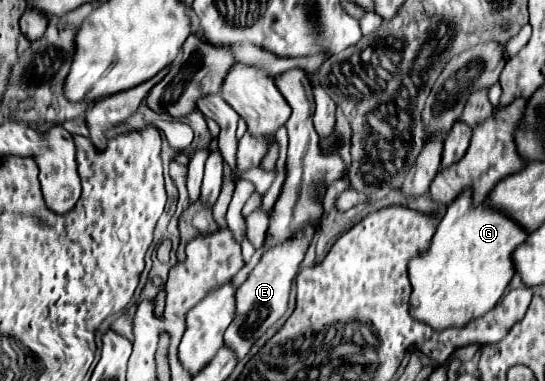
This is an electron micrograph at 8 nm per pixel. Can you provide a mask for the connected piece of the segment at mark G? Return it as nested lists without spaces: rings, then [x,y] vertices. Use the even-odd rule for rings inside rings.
[[[467,188],[463,194],[459,194],[459,198],[457,198],[455,202],[451,202],[451,204],[447,206],[447,212],[445,212],[443,220],[439,222],[439,228],[437,228],[437,232],[435,232],[435,236],[433,236],[429,248],[427,248],[423,254],[411,258],[411,262],[409,262],[407,272],[409,272],[411,286],[413,286],[413,294],[411,294],[411,316],[413,316],[415,320],[423,322],[423,324],[429,324],[433,330],[445,330],[445,328],[461,328],[461,326],[465,326],[471,318],[479,318],[479,316],[487,314],[487,312],[499,302],[499,298],[503,296],[507,284],[511,282],[511,278],[513,278],[513,274],[515,274],[515,266],[513,266],[513,258],[511,258],[511,254],[515,252],[517,246],[521,246],[521,244],[527,240],[527,236],[529,236],[527,230],[525,230],[523,226],[519,226],[513,218],[503,216],[501,210],[495,210],[495,208],[491,208],[491,206],[487,206],[487,204],[479,204],[479,206],[475,206],[475,204],[473,204],[473,190]]]

